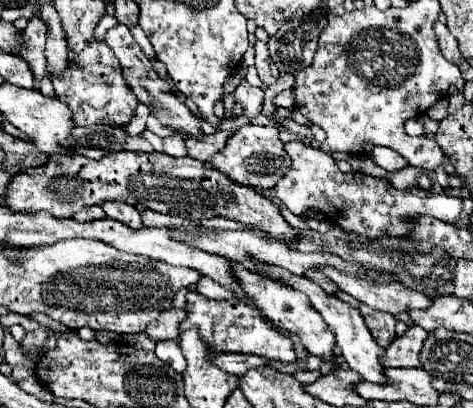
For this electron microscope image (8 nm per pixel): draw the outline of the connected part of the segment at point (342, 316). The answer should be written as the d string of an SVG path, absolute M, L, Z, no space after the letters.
M258 264L258 266L260 266L262 270L266 270L268 274L272 274L274 278L278 278L282 284L286 284L286 286L290 286L290 288L294 288L294 290L300 290L300 292L304 292L304 294L310 298L312 306L322 314L324 322L328 324L328 328L330 328L332 334L336 336L336 346L340 346L342 356L344 356L344 360L348 362L350 370L356 370L356 372L358 372L364 380L368 380L368 382L374 382L374 384L388 384L388 378L384 376L384 366L380 364L380 356L384 354L384 350L382 350L382 348L378 346L378 342L370 336L370 330L366 328L364 318L362 318L362 314L360 314L358 310L354 310L352 306L348 306L348 304L342 302L340 298L326 294L324 290L320 290L320 288L318 288L312 280L308 280L308 278L292 276L292 274L280 272L280 268L268 268L266 264Z

